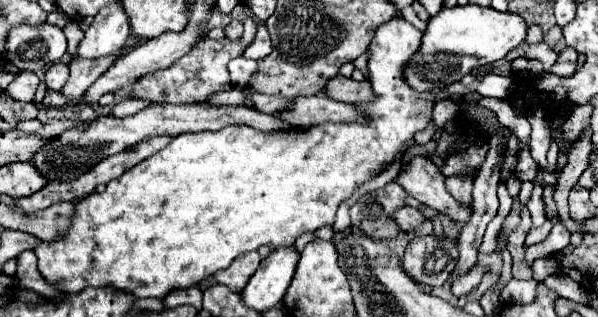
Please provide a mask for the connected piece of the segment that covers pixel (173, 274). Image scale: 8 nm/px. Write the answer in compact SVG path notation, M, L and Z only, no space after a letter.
M395 16L393 20L381 24L375 30L375 38L369 44L369 82L375 90L375 98L369 104L355 104L357 108L361 108L363 112L369 112L369 120L365 124L321 124L321 126L313 126L307 128L305 132L257 132L253 128L241 128L241 126L227 126L223 130L217 132L197 132L197 134L181 134L177 138L173 138L163 150L159 150L157 154L145 158L143 162L135 164L133 168L129 168L121 178L115 178L107 184L105 192L93 192L81 200L75 202L75 214L71 220L69 230L51 240L51 242L39 242L33 252L37 254L39 260L39 272L41 276L53 284L59 292L63 294L77 294L87 286L95 286L95 288L105 288L105 286L113 286L121 292L131 292L137 300L139 298L159 298L163 300L169 292L173 290L185 290L191 288L193 284L199 284L201 280L205 280L207 276L215 274L217 270L223 270L231 264L233 258L237 258L243 252L249 250L257 250L259 246L269 246L271 250L275 248L283 248L283 246L293 246L295 240L303 234L303 232L315 232L321 226L333 224L335 222L335 212L339 208L339 204L347 198L351 198L351 194L367 180L375 178L379 174L379 170L383 166L389 166L395 156L401 152L403 144L407 140L413 138L415 132L423 130L433 114L433 100L435 96L431 92L415 92L409 88L409 84L405 84L405 78L401 76L401 68L405 66L405 60L409 60L409 56L413 56L413 52L417 52L419 48L419 40L421 40L421 30L417 30L411 22L407 22L403 16Z

